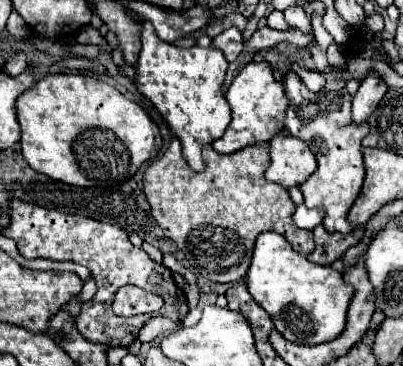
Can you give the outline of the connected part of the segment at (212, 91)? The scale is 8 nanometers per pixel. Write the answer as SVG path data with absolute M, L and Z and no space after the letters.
M144 22L142 50L134 68L136 68L136 78L134 78L136 90L142 96L146 96L162 114L162 118L168 122L170 130L182 144L190 168L202 172L204 170L202 148L218 140L218 136L226 132L232 120L228 100L222 92L228 72L228 60L216 48L200 48L200 46L180 48L162 42L156 36L152 24Z

